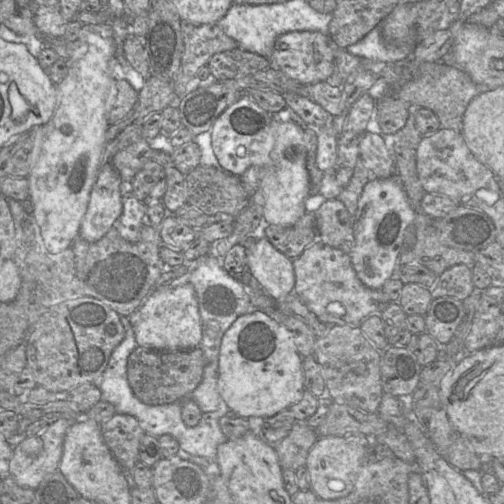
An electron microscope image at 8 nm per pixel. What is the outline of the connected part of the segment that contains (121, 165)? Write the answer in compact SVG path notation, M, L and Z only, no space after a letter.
M144 138L129 144L114 154L110 163L118 172L123 183L132 181L135 174L152 159L153 149Z

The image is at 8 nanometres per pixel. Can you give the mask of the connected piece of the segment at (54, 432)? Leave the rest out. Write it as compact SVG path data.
M60 418L42 433L25 437L12 448L8 464L18 485L35 490L44 477L59 470L65 434L74 422Z

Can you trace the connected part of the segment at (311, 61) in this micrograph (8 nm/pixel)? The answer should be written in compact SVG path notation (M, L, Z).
M293 31L280 35L274 44L269 59L270 66L275 66L288 77L302 84L315 84L326 81L334 71L334 53L336 47L329 37L318 31Z

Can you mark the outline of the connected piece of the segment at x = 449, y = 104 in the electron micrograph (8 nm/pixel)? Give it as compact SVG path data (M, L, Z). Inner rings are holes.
M410 59L386 63L385 68L379 73L378 78L388 84L388 93L395 98L410 104L432 110L440 121L441 128L452 129L462 134L463 116L470 101L479 94L479 86L470 76L456 67L442 60L436 62L421 63L414 69L414 75L410 75L408 66Z

